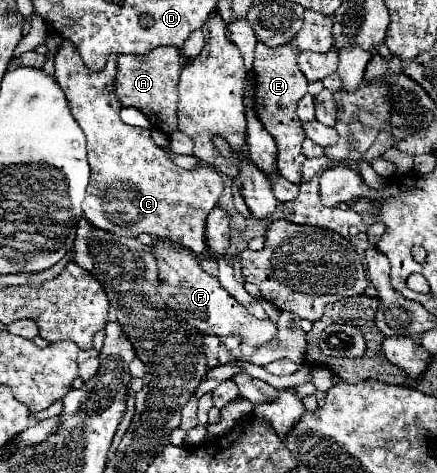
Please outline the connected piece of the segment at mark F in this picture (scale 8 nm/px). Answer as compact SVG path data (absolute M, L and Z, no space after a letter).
M156 238L158 244L154 246L154 256L158 262L160 272L160 286L158 292L166 300L166 304L180 314L186 322L196 326L204 334L214 336L228 336L228 334L240 334L242 340L250 346L262 346L270 342L276 336L276 324L270 320L258 320L246 312L242 304L238 304L218 282L218 278L206 274L198 262L192 250L180 246L178 242L172 242L168 238Z

